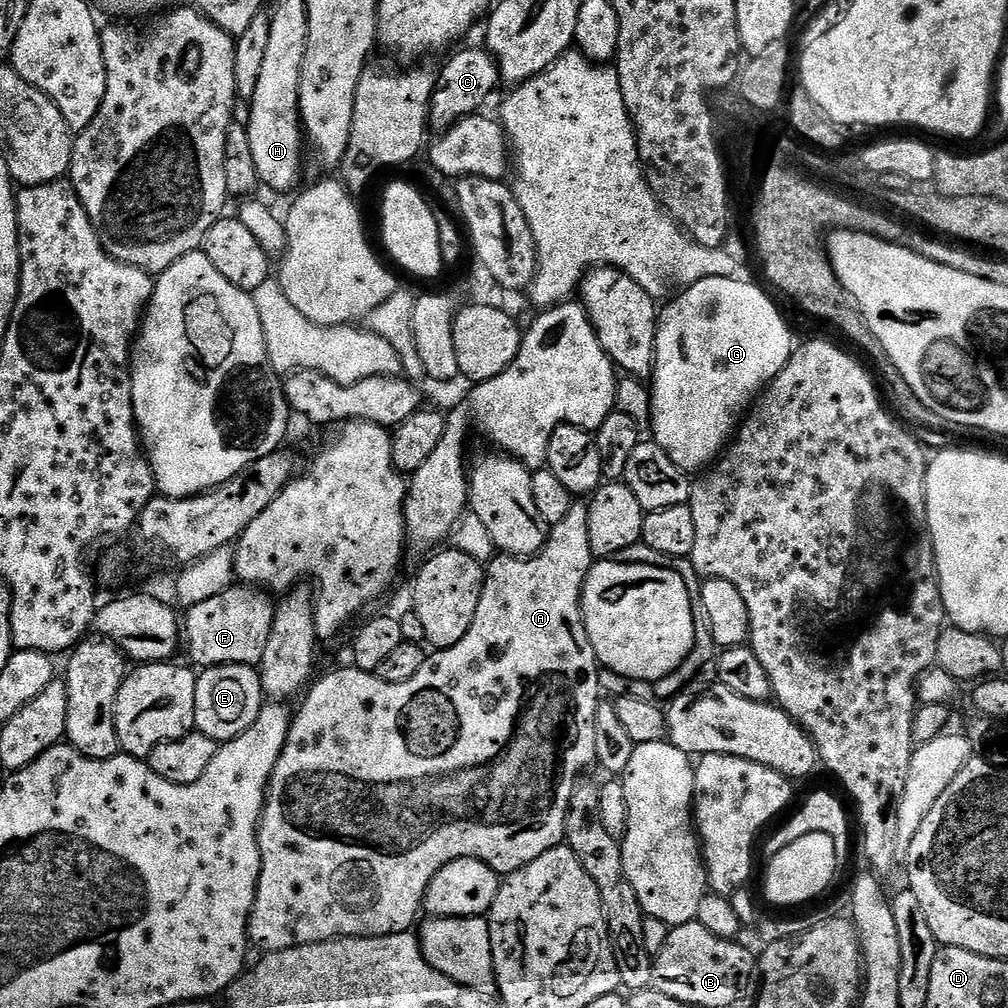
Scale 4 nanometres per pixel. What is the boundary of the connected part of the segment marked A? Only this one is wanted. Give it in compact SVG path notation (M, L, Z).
M576 502L562 522L551 525L542 551L526 557L497 554L488 561L482 598L478 598L478 611L474 614L470 630L466 630L466 638L462 638L462 642L454 642L454 646L425 655L422 667L414 678L410 678L410 682L382 682L382 678L373 673L347 666L337 672L326 673L307 689L308 697L292 716L286 746L274 766L268 782L268 797L264 799L264 812L260 815L260 881L248 919L248 938L255 947L257 944L261 948L261 953L324 944L327 940L349 936L374 938L407 932L413 927L412 923L417 923L416 915L424 908L426 890L442 866L458 858L474 858L486 862L486 866L498 874L507 874L522 870L522 866L534 862L534 858L542 858L546 850L554 850L565 843L570 798L576 785L581 783L583 776L580 775L596 764L594 714L602 703L601 665L594 654L594 646L590 646L580 609L584 583L593 563L588 504Z

